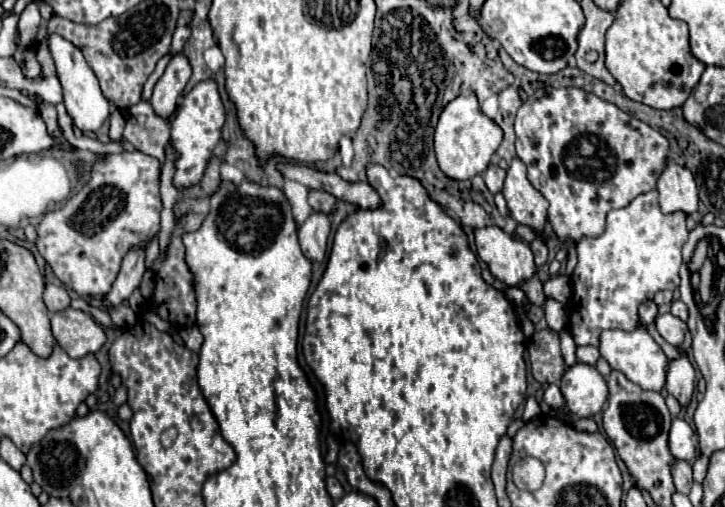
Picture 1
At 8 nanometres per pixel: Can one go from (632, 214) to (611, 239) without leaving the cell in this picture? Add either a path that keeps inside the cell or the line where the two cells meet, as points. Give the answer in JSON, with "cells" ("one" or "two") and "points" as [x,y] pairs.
{"cells":"one","points":[[627,230]]}

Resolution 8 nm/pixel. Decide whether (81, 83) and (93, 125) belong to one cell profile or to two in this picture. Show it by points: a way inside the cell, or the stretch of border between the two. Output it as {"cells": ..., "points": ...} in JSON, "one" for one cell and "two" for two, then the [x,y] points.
{"cells":"one","points":[[89,95]]}

